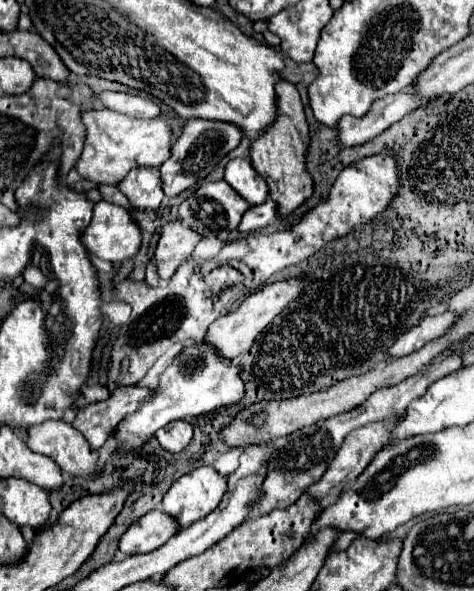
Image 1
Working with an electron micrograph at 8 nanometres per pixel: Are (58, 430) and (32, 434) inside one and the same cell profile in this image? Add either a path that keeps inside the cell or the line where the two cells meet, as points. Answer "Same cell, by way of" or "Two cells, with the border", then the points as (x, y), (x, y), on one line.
Same cell, by way of (45, 433)

